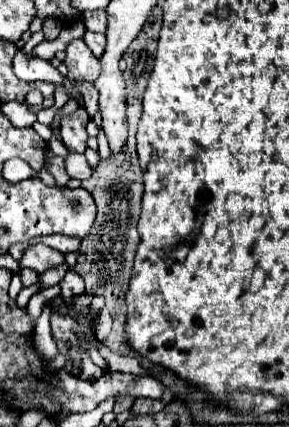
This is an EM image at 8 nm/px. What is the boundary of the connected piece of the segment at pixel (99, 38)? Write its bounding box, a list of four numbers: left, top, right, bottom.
[84,31,106,57]

